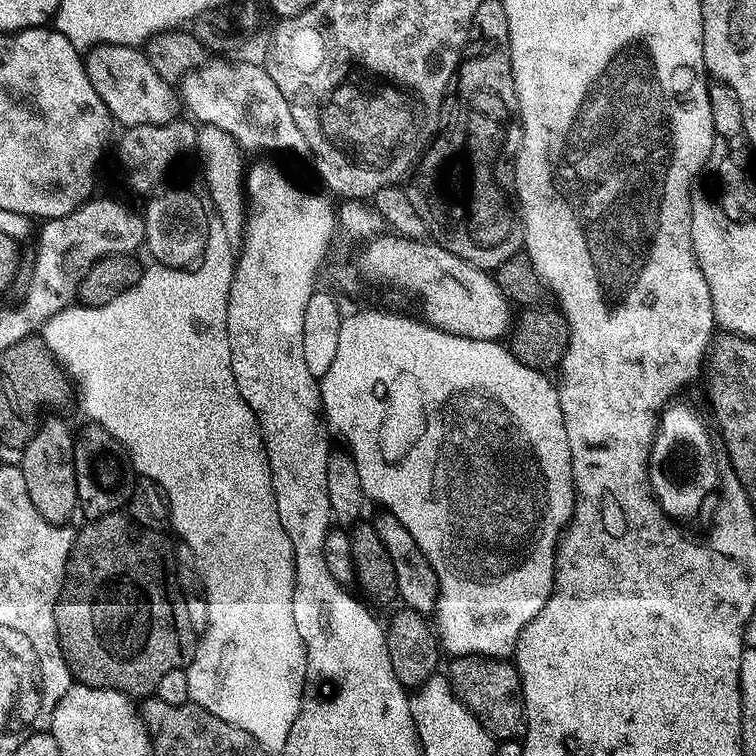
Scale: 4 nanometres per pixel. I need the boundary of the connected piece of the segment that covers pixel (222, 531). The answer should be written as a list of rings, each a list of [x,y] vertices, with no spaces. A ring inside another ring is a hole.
[[[215,214],[208,217],[208,237],[206,238],[206,246],[204,247],[204,255],[200,257],[198,263],[189,268],[168,268],[164,264],[153,263],[152,268],[145,267],[141,271],[138,282],[134,286],[130,286],[130,290],[126,290],[122,294],[118,294],[118,298],[114,298],[114,302],[106,302],[106,306],[98,306],[97,308],[90,308],[87,306],[69,306],[62,309],[58,314],[54,314],[50,319],[44,323],[42,329],[42,339],[45,348],[47,348],[52,359],[56,361],[57,365],[67,375],[70,380],[76,383],[76,388],[80,391],[80,408],[88,415],[87,419],[94,424],[101,424],[106,430],[110,430],[110,434],[118,441],[119,444],[124,445],[124,451],[128,453],[128,459],[135,471],[139,473],[141,477],[151,478],[155,480],[157,486],[159,486],[161,492],[164,493],[164,498],[168,502],[168,515],[170,517],[171,527],[176,527],[176,532],[181,536],[183,547],[192,551],[192,558],[196,565],[197,572],[200,573],[200,584],[202,585],[202,595],[205,602],[208,603],[208,629],[199,637],[196,645],[196,653],[192,656],[192,661],[188,663],[187,674],[188,681],[190,682],[190,694],[188,695],[189,701],[198,706],[202,706],[206,710],[210,710],[210,714],[214,714],[218,718],[222,718],[226,722],[230,722],[234,726],[238,726],[242,730],[246,730],[246,734],[250,734],[253,738],[263,746],[265,753],[279,754],[282,750],[282,746],[286,746],[286,734],[290,734],[290,726],[294,722],[294,718],[298,718],[298,710],[300,709],[300,699],[304,693],[304,675],[306,674],[306,650],[304,649],[304,643],[302,638],[298,634],[298,630],[294,626],[294,618],[292,617],[292,562],[291,559],[284,558],[284,560],[276,560],[276,536],[275,531],[272,532],[260,532],[260,520],[256,517],[256,456],[258,460],[258,436],[255,431],[248,432],[248,424],[250,428],[250,413],[246,402],[242,398],[242,394],[238,390],[238,382],[234,382],[234,370],[232,369],[232,363],[230,362],[230,338],[228,337],[228,327],[226,326],[226,318],[228,317],[228,299],[230,298],[230,286],[232,285],[232,279],[234,278],[234,270],[236,269],[236,261],[238,259],[237,253],[232,250],[229,239],[226,236],[225,228],[222,226],[222,222]]]

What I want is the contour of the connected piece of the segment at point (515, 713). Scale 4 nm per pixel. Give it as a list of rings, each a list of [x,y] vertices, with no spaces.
[[[454,656],[447,664],[446,675],[452,683],[456,697],[476,715],[480,725],[493,738],[501,741],[523,737],[526,727],[524,687],[520,681],[520,672],[511,659],[495,656]]]

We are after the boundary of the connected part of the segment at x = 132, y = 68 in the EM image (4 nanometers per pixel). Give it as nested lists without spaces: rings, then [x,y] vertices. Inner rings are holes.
[[[97,44],[94,48],[87,49],[84,56],[84,69],[90,78],[90,86],[98,90],[98,98],[106,102],[113,121],[120,126],[133,124],[165,124],[173,119],[172,112],[178,108],[178,100],[172,97],[173,85],[168,84],[158,74],[154,74],[154,66],[150,66],[147,55],[139,47],[126,44]]]

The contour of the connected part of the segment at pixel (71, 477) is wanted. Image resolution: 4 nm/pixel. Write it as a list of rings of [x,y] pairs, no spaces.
[[[48,416],[39,421],[27,444],[19,453],[18,467],[22,470],[22,478],[26,478],[26,494],[30,494],[30,502],[34,502],[34,510],[46,518],[51,524],[67,525],[72,515],[77,515],[76,475],[74,474],[74,432],[60,416]]]

